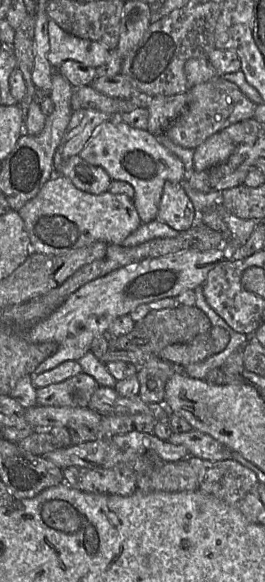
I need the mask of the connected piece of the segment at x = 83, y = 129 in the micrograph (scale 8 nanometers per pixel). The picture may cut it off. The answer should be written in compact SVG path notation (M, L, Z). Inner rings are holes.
M93 109L72 111L68 126L56 148L53 157L54 173L70 157L78 155L94 131L103 122L111 119L111 115Z

